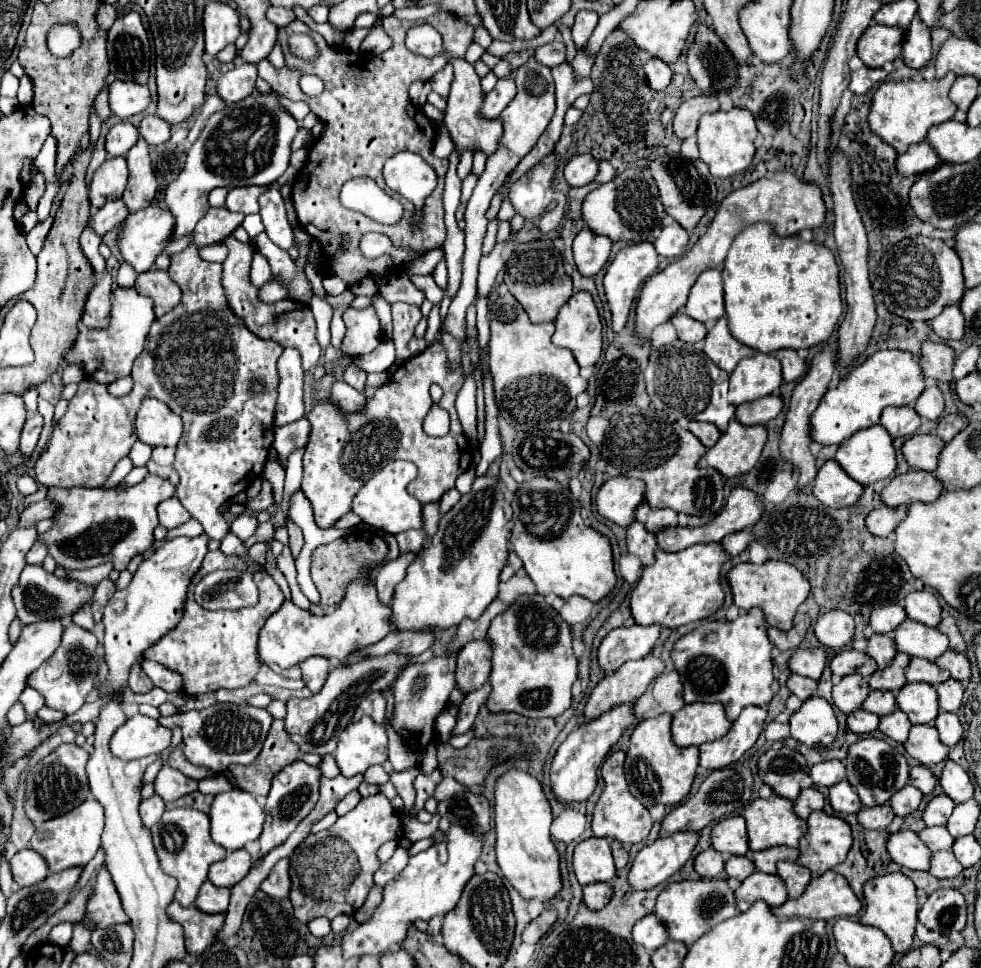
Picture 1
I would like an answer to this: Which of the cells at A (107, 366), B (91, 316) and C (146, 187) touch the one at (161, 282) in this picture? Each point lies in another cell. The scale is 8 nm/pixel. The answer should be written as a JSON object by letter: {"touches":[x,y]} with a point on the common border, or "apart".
{"A":{"touches":[149,297]},"B":"apart","C":"apart"}

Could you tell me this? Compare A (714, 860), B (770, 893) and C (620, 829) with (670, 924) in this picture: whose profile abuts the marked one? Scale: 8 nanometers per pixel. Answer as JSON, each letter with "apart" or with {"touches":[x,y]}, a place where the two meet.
{"A":{"touches":[711,878]},"B":{"touches":[735,901]},"C":"apart"}

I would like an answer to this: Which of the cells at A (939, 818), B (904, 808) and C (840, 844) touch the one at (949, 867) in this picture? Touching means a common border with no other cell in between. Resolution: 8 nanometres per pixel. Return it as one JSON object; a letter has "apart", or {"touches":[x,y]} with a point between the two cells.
{"A":"apart","B":"apart","C":"apart"}

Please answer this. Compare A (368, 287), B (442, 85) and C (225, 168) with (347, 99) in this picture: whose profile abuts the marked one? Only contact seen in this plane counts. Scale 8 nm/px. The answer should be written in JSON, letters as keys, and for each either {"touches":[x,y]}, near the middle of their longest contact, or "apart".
{"A":{"touches":[364,278]},"B":{"touches":[438,71]},"C":{"touches":[276,92]}}

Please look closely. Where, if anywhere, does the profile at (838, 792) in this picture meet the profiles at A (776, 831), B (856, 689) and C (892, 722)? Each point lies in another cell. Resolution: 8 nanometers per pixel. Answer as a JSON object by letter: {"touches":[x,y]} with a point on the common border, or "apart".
{"A":"apart","B":"apart","C":"apart"}

